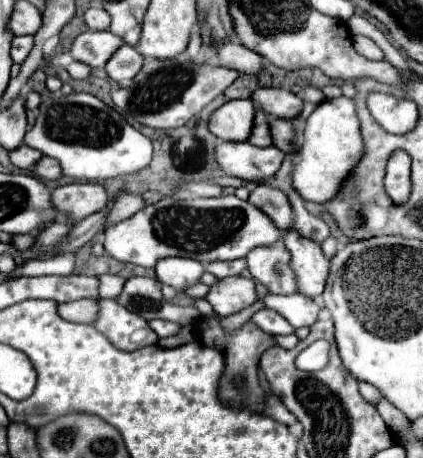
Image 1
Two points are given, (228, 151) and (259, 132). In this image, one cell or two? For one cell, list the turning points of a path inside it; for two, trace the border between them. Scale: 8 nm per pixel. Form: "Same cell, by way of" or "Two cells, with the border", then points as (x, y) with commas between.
Two cells, with the border (247, 141), (250, 142), (253, 146), (258, 146), (259, 148), (267, 148), (267, 146), (272, 145)

